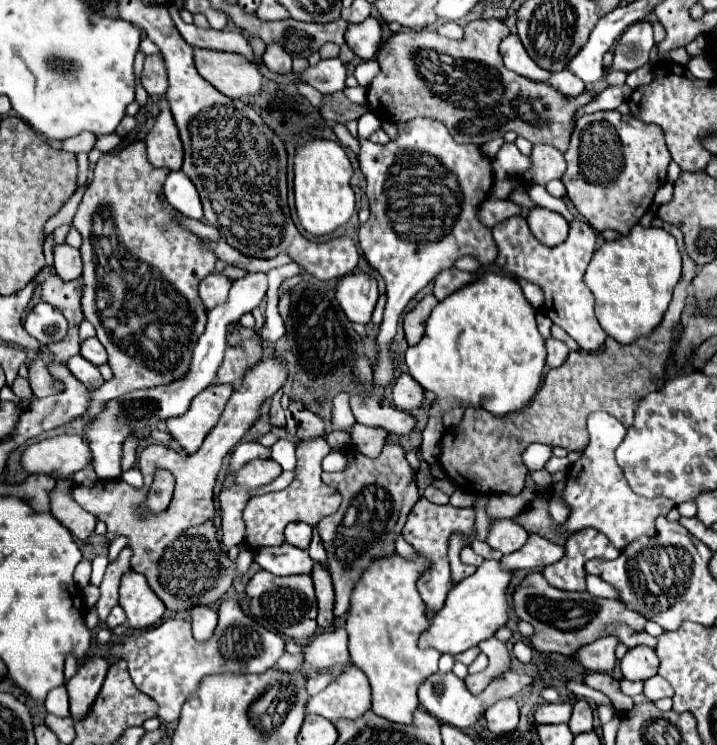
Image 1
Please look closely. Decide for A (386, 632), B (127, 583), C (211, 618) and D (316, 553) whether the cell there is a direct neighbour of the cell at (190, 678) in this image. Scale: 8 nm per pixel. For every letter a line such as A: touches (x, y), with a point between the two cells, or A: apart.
A: apart
B: touches (146, 628)
C: touches (212, 632)
D: apart

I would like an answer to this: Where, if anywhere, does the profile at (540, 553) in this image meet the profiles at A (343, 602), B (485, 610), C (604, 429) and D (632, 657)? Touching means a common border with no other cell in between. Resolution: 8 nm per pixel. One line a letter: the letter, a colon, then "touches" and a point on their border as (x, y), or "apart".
A: apart
B: touches (503, 567)
C: touches (547, 538)
D: apart

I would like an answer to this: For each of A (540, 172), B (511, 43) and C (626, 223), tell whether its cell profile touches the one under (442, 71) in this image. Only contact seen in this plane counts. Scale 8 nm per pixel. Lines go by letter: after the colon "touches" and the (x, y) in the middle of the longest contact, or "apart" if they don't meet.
A: touches (550, 143)
B: touches (512, 70)
C: touches (570, 136)

